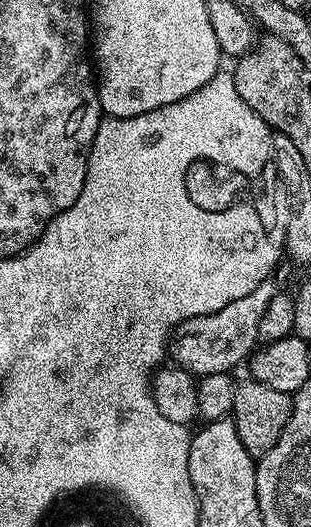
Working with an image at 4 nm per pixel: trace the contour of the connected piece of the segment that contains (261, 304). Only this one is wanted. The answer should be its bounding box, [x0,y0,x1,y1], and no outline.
[169,280,277,376]

